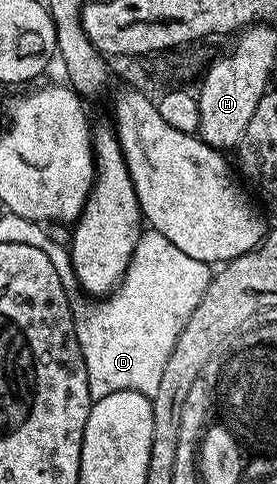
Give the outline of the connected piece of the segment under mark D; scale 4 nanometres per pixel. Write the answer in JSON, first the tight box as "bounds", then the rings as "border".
{"bounds":[73,227,212,399],"border":[[[147,227],[140,232],[137,247],[133,247],[131,262],[118,287],[102,299],[92,300],[92,305],[76,304],[73,309],[75,334],[85,359],[89,395],[92,399],[113,395],[113,391],[137,391],[149,398],[157,395],[161,371],[165,371],[169,351],[173,351],[173,343],[177,343],[181,327],[185,327],[189,315],[193,315],[193,307],[201,303],[201,295],[205,295],[205,287],[209,287],[212,276],[210,264],[185,255],[184,251],[175,247],[157,230]]]}

